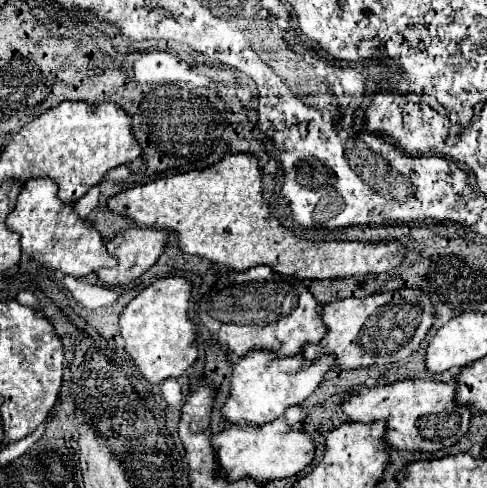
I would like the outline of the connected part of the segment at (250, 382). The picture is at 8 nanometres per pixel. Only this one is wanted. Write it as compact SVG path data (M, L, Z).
M252 350L242 360L234 364L232 372L232 392L222 408L222 416L234 422L248 422L262 426L276 420L290 406L302 404L324 380L324 374L336 364L334 356L320 356L310 366L304 366L302 356L280 358L272 350Z

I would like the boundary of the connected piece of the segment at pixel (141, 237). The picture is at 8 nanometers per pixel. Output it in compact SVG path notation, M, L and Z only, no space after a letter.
M128 228L117 235L126 237L126 242L113 238L106 247L119 260L118 266L102 268L97 272L99 280L106 282L108 286L122 286L136 280L152 264L156 264L156 260L168 246L168 230L162 228Z

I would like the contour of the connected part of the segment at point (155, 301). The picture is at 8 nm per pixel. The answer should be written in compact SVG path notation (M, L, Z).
M160 278L142 290L120 314L120 334L126 352L148 382L178 378L198 358L198 342L194 324L188 318L192 282L186 278Z

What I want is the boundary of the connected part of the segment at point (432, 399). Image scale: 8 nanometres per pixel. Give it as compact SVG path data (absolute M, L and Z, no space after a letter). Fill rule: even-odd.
M402 380L350 394L340 410L354 422L386 420L388 442L396 450L436 452L454 446L470 426L470 408L456 404L456 386L434 380Z

